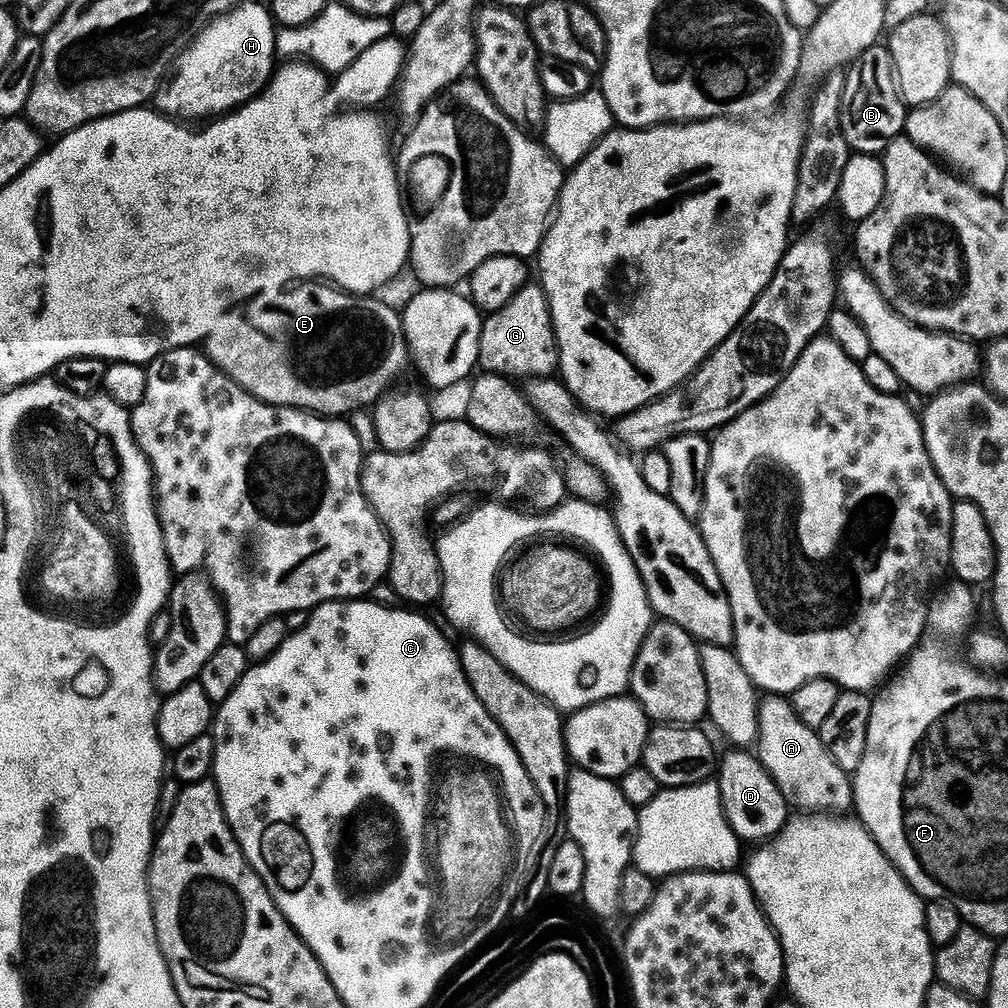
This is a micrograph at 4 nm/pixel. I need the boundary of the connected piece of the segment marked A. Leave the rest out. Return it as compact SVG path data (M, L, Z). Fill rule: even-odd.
M765 695L760 701L760 735L758 741L758 759L768 773L774 778L778 790L788 800L793 809L801 808L804 814L848 814L853 811L852 780L849 773L843 772L830 758L826 746L820 740L817 729L804 725L791 703L785 697Z

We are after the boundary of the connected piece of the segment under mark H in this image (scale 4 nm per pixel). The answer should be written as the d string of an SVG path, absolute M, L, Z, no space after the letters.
M244 2L231 12L215 17L181 54L172 81L169 84L167 81L154 97L155 107L163 115L181 122L192 122L195 116L219 118L241 108L260 95L274 75L278 64L277 31L278 25L265 5L263 8L260 4Z

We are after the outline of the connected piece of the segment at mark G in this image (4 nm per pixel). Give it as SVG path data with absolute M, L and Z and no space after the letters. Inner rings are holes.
M539 283L524 285L502 310L491 313L484 320L480 335L479 367L485 373L497 376L526 376L525 378L548 378L559 369L560 343L556 341L556 327L548 305L548 295Z

